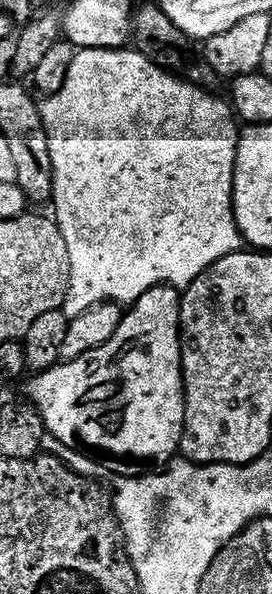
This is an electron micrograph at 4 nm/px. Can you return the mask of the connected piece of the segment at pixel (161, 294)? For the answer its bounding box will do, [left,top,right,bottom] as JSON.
[27,286,184,478]

